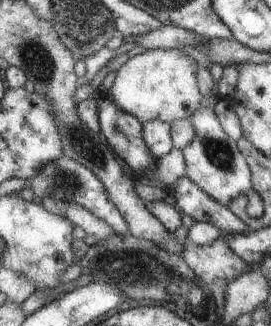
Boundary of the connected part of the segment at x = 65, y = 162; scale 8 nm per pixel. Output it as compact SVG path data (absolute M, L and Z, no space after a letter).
M62 156L57 160L51 160L43 164L43 168L37 168L31 178L27 178L30 184L31 197L37 201L42 201L44 197L51 195L56 202L62 203L65 200L75 202L89 210L93 216L107 222L115 232L119 232L121 237L128 234L127 222L123 214L117 210L117 206L107 197L104 185L97 179L97 176L88 170L85 166Z

